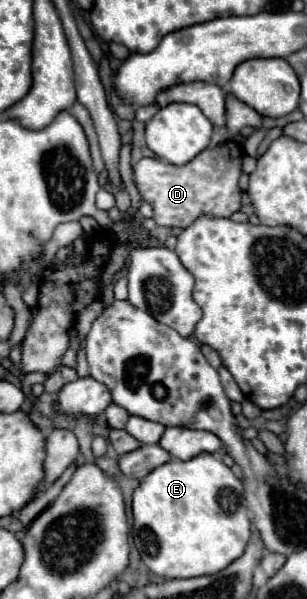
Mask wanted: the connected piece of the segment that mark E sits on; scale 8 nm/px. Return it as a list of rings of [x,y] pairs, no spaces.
[[[199,454],[187,462],[171,460],[147,474],[133,492],[133,540],[147,568],[161,578],[217,574],[245,552],[249,536],[251,522],[247,518],[245,486],[231,468],[211,454]]]

